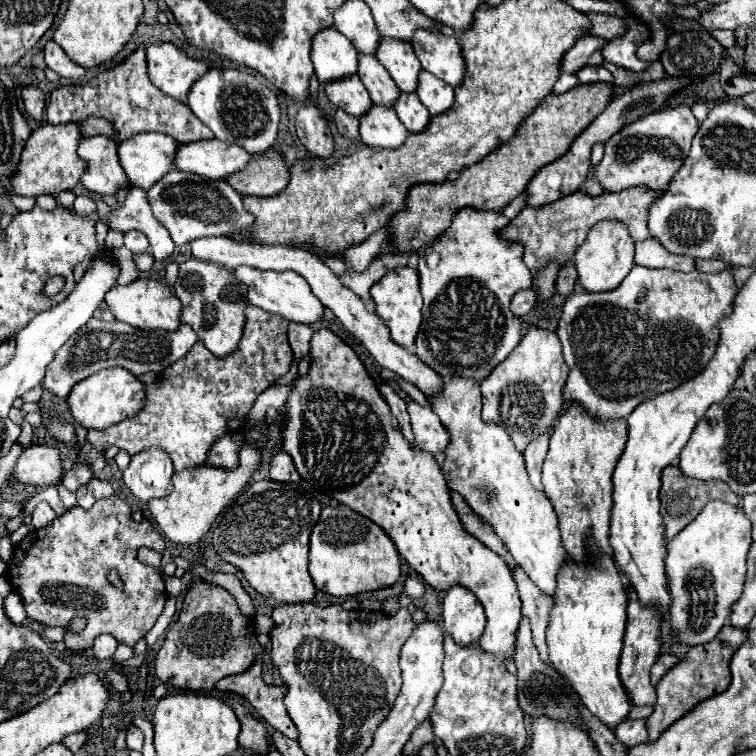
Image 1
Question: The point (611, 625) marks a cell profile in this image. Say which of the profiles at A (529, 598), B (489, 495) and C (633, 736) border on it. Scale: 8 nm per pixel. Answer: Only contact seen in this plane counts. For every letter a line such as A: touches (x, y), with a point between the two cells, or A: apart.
A: touches (546, 630)
B: touches (557, 577)
C: touches (619, 724)

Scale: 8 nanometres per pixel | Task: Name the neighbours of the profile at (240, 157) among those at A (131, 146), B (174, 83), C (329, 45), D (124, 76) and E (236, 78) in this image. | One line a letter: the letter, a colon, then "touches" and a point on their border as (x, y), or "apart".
A: touches (175, 155)
B: apart
C: apart
D: touches (196, 140)
E: touches (235, 144)

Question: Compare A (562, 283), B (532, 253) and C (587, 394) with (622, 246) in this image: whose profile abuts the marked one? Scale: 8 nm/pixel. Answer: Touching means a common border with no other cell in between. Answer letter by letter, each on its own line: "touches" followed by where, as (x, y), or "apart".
A: touches (576, 273)
B: touches (598, 222)
C: touches (614, 288)

